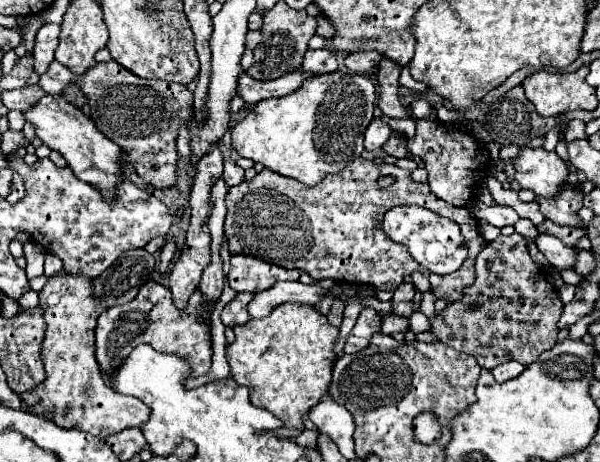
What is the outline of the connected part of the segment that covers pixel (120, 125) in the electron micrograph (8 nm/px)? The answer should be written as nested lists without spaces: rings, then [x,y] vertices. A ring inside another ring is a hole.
[[[114,60],[98,62],[82,76],[74,76],[62,64],[52,62],[50,68],[40,76],[40,86],[52,96],[62,96],[62,90],[70,84],[76,84],[84,92],[96,128],[122,148],[126,164],[132,166],[146,184],[154,188],[176,186],[176,136],[180,128],[188,126],[192,118],[190,114],[194,112],[194,94],[186,84],[158,78],[140,78],[126,68],[120,68],[120,64]]]

